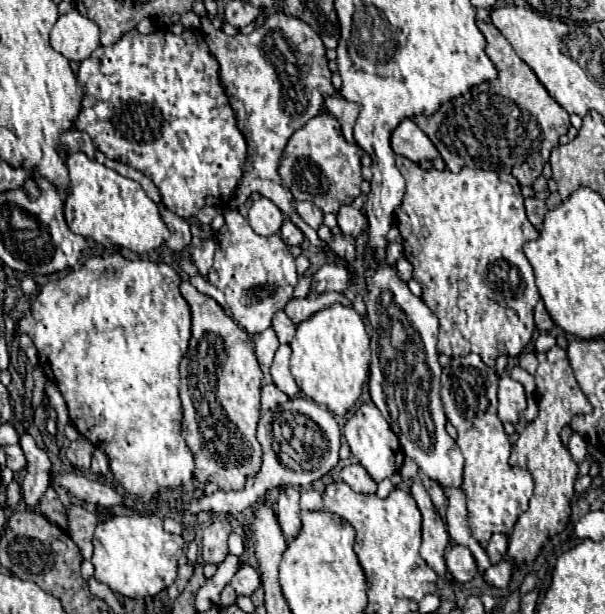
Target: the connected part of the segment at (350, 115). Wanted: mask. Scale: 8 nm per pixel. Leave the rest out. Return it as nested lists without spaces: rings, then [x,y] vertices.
[[[337,93],[325,99],[323,111],[333,113],[339,121],[341,121],[341,131],[345,135],[347,141],[355,141],[353,139],[353,125],[357,121],[357,113],[359,113],[359,105],[357,103],[347,103],[345,99],[341,99]]]

